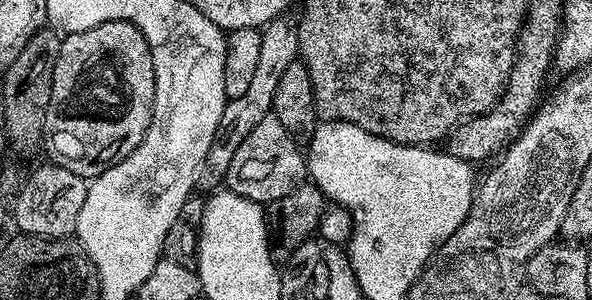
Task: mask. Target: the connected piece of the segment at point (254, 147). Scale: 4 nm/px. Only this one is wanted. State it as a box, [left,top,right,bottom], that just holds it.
[226,116,306,203]

